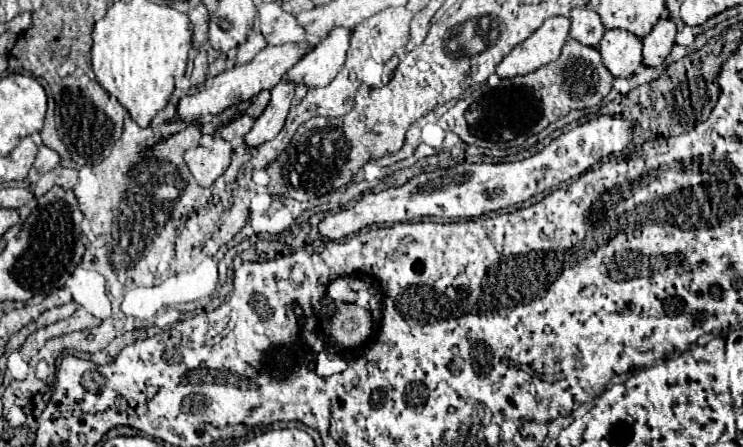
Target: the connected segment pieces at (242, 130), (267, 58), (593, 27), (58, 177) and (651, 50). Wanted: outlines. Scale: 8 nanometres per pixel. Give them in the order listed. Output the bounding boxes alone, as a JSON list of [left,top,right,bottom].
[[220,115,254,141],[178,41,312,121],[570,7,606,47],[32,167,78,197],[642,17,676,67]]

